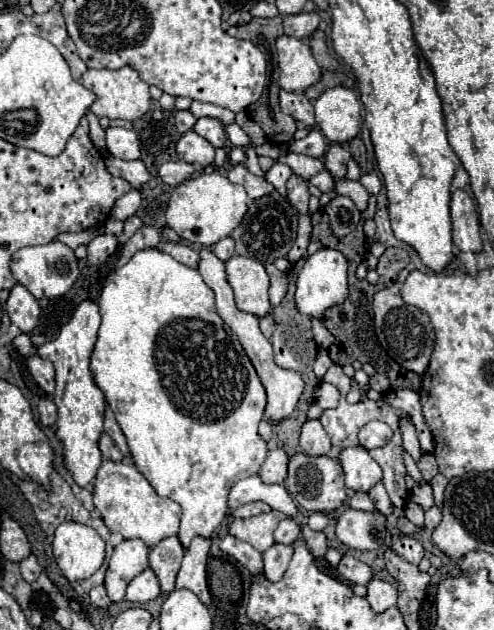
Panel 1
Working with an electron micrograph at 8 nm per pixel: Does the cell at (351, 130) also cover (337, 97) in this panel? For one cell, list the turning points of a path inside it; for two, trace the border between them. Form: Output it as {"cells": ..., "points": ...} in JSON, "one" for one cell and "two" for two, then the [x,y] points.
{"cells":"one","points":[[344,114]]}

